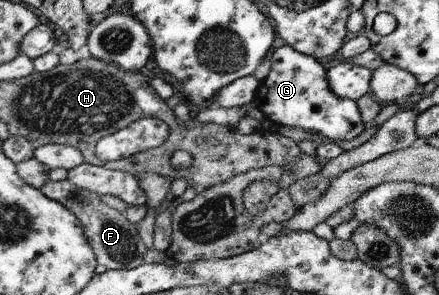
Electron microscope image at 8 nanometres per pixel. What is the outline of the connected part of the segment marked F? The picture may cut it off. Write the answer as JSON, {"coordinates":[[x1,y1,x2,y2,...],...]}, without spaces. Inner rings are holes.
{"coordinates":[[48,180,42,185,40,191,48,199,64,205,78,219,79,226,83,229,84,237,88,240,98,265,104,265,106,270,119,270,124,267,131,270,144,264,142,257,146,248,136,232,137,224,132,225,123,213,118,213,110,209,108,205,104,205,99,195,74,187,68,180]]}

